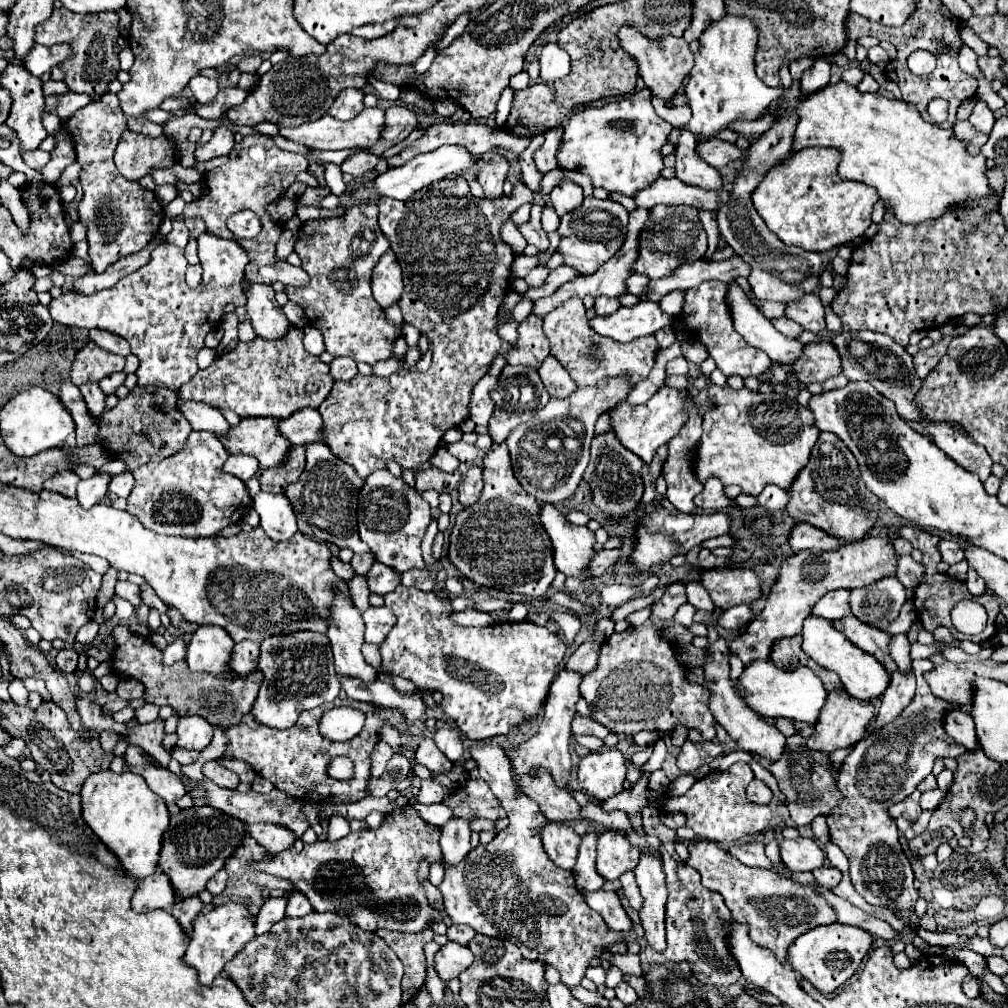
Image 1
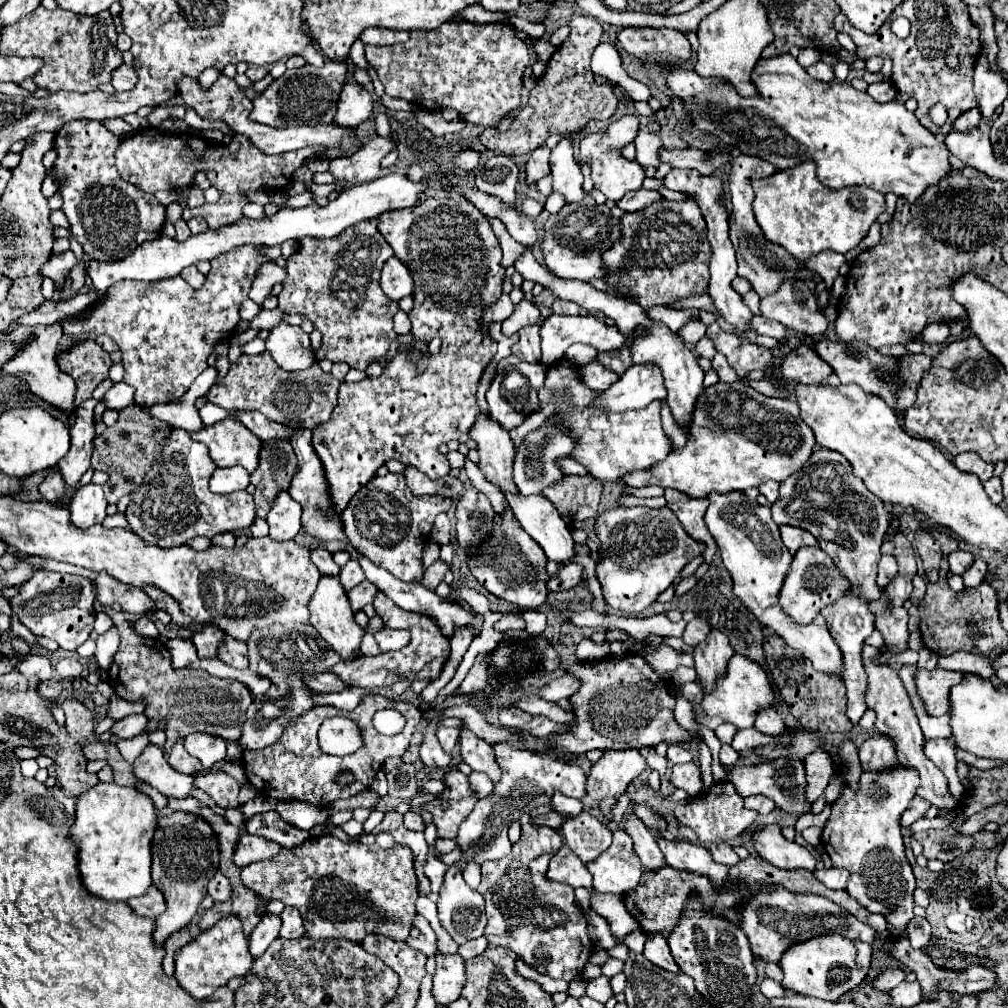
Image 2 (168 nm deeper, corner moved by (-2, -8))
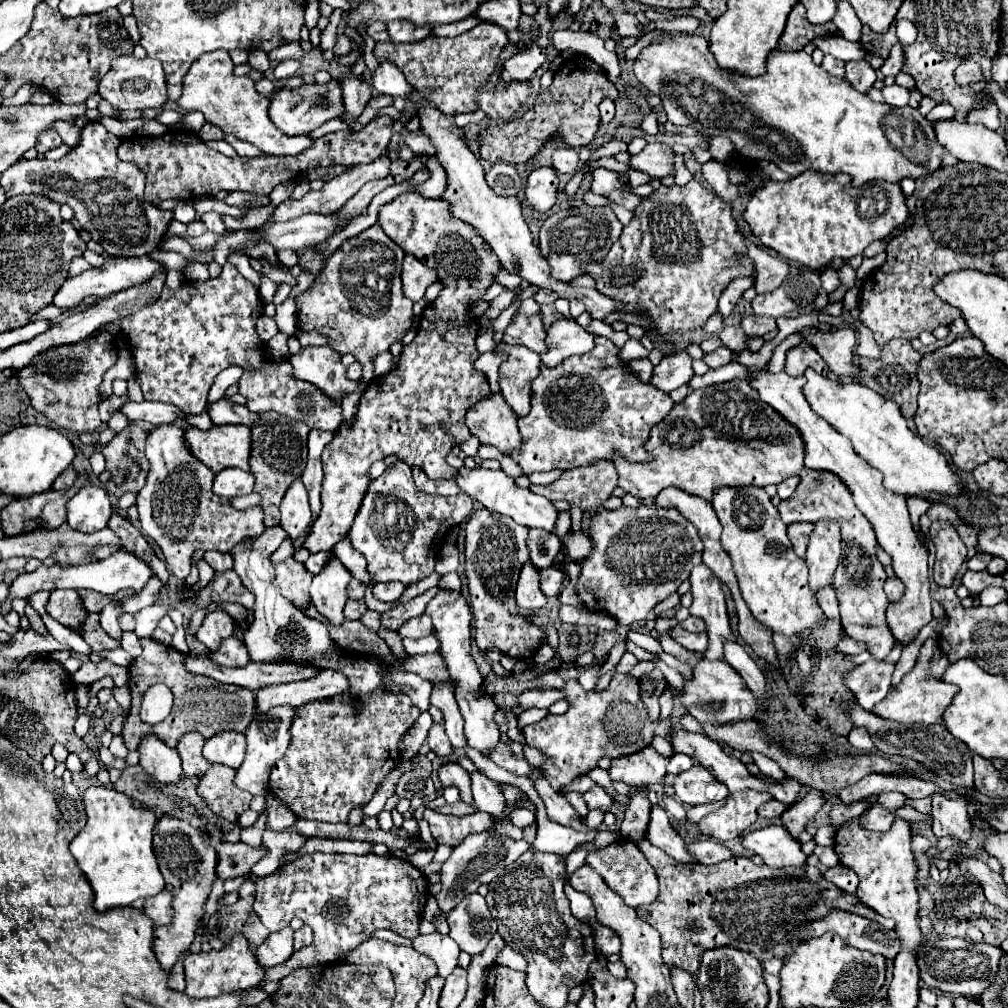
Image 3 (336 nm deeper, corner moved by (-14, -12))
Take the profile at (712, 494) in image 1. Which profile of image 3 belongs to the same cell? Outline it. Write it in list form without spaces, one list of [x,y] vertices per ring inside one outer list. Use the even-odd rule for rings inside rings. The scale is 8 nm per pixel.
[[[723,486],[715,490],[711,504],[723,526],[721,542],[733,560],[739,588],[751,614],[763,626],[785,636],[823,622],[825,614],[809,588],[807,564],[791,550],[787,526],[781,522],[767,492],[757,486]]]

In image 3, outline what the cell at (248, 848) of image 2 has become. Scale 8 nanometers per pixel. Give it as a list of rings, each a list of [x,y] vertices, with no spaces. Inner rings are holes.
[[[219,842],[215,846],[217,852],[217,868],[215,874],[219,880],[237,878],[239,874],[249,874],[251,868],[267,854],[265,848],[251,848],[243,842]]]

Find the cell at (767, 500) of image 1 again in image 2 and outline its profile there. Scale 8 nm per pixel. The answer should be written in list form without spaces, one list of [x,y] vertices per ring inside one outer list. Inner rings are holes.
[[[763,482],[763,486],[759,486],[759,492],[769,500],[769,504],[775,504],[779,498],[779,484],[777,482]]]

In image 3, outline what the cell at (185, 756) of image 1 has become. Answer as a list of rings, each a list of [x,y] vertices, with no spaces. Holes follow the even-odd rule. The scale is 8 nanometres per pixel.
[[[189,732],[179,740],[177,752],[181,756],[183,774],[199,776],[199,774],[203,774],[203,770],[207,770],[209,762],[201,754],[203,744],[205,744],[205,738],[201,734],[195,734],[195,732]]]

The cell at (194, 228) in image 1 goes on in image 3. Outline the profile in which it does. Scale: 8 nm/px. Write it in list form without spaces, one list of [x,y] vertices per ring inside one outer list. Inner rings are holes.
[[[207,212],[207,214],[201,216],[201,220],[205,222],[205,226],[209,230],[213,230],[217,234],[223,234],[225,232],[225,224],[223,224],[223,220],[221,220],[221,216],[217,212]]]

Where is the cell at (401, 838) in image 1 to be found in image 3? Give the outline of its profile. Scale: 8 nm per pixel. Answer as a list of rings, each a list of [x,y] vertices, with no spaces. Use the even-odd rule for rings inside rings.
[[[307,854],[297,858],[295,862],[279,868],[277,872],[259,878],[257,880],[257,896],[253,902],[253,910],[261,918],[261,922],[270,932],[279,931],[289,926],[290,921],[296,916],[301,918],[307,926],[313,928],[315,940],[311,946],[301,948],[295,952],[285,964],[279,964],[275,968],[265,970],[263,982],[279,982],[285,976],[289,976],[297,968],[309,968],[317,964],[329,964],[343,954],[355,950],[365,938],[371,936],[371,932],[379,928],[387,928],[393,932],[399,932],[405,938],[415,938],[419,934],[419,922],[423,914],[423,906],[427,902],[427,878],[407,860],[395,858],[395,856],[375,856],[375,854]]]

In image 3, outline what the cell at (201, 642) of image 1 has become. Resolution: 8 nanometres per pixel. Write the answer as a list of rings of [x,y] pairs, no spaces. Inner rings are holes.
[[[217,608],[209,612],[203,624],[197,628],[197,640],[203,642],[211,652],[219,648],[219,644],[233,634],[233,618],[227,610]]]

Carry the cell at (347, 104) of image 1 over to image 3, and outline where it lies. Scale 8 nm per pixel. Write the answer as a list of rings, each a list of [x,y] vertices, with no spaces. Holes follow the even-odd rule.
[[[351,72],[337,78],[337,82],[341,84],[341,90],[343,90],[345,112],[351,114],[353,118],[357,118],[363,112],[363,108],[367,106],[367,102],[371,100],[371,96],[373,96],[371,86],[363,78],[353,76]]]

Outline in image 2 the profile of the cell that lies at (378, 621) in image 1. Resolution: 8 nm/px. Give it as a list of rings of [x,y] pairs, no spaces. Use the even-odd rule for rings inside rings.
[[[383,626],[381,630],[373,632],[381,652],[389,652],[389,650],[399,650],[403,646],[407,646],[407,640],[411,638],[411,634],[407,634],[407,630],[393,630]]]

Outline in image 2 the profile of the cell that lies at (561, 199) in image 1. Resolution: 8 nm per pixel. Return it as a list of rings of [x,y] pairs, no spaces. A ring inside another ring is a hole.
[[[563,138],[553,150],[551,150],[551,176],[553,176],[553,192],[561,194],[565,202],[579,202],[585,198],[583,192],[583,174],[579,164],[573,158],[573,146],[571,140]]]

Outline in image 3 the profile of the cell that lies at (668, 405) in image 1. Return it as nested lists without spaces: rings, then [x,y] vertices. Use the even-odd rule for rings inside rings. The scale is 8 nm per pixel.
[[[595,336],[595,348],[581,356],[571,356],[559,366],[549,368],[541,364],[539,376],[531,384],[531,412],[519,418],[521,448],[507,454],[521,468],[523,474],[531,472],[551,472],[551,470],[569,470],[575,466],[587,466],[599,458],[611,460],[615,452],[621,452],[631,462],[647,462],[647,452],[643,444],[649,438],[651,426],[665,418],[675,406],[671,396],[655,386],[643,384],[637,374],[633,374],[627,364],[619,358],[619,348],[605,336]]]

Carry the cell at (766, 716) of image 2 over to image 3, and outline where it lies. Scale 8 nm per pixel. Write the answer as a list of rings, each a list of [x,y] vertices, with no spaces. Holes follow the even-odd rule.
[[[727,640],[725,642],[725,662],[729,662],[747,682],[749,690],[761,698],[765,694],[765,678],[763,672],[757,668],[757,664],[753,662],[753,658],[743,650],[741,644],[737,644],[735,640]]]

